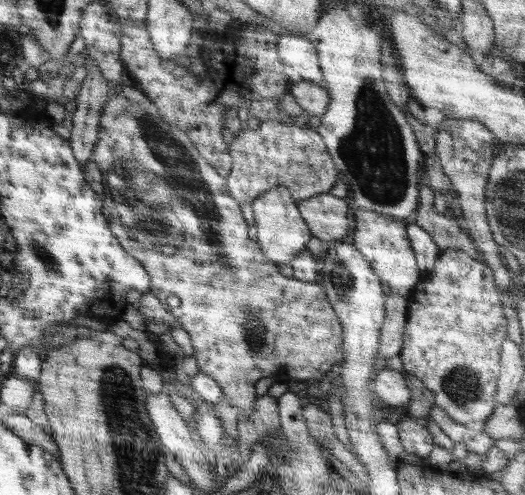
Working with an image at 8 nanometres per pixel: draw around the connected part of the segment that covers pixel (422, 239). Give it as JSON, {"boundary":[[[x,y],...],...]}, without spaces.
{"boundary":[[[414,219],[408,221],[406,232],[411,244],[410,248],[412,248],[414,256],[416,256],[416,264],[418,265],[421,274],[423,275],[424,273],[431,271],[441,254],[437,244]]]}

